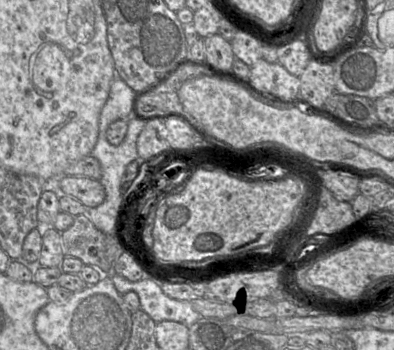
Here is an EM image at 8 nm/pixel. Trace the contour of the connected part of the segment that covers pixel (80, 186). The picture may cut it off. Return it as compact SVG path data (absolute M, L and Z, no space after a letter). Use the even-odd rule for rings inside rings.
M67 175L58 179L58 192L69 195L90 208L101 205L106 196L99 180Z

